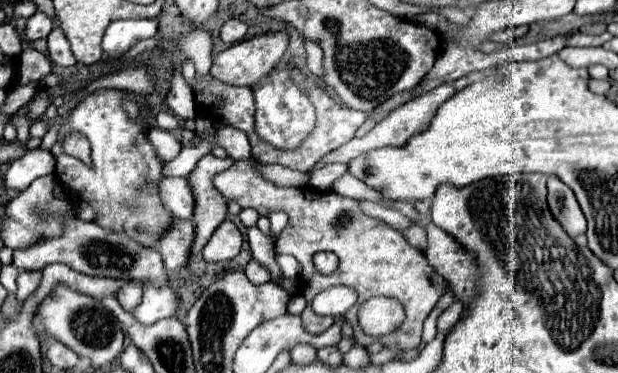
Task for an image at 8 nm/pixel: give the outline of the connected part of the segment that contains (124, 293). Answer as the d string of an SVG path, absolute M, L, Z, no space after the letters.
M126 282L118 292L116 292L116 300L122 304L124 310L132 310L140 298L142 298L142 288L138 284L132 284L132 282Z

